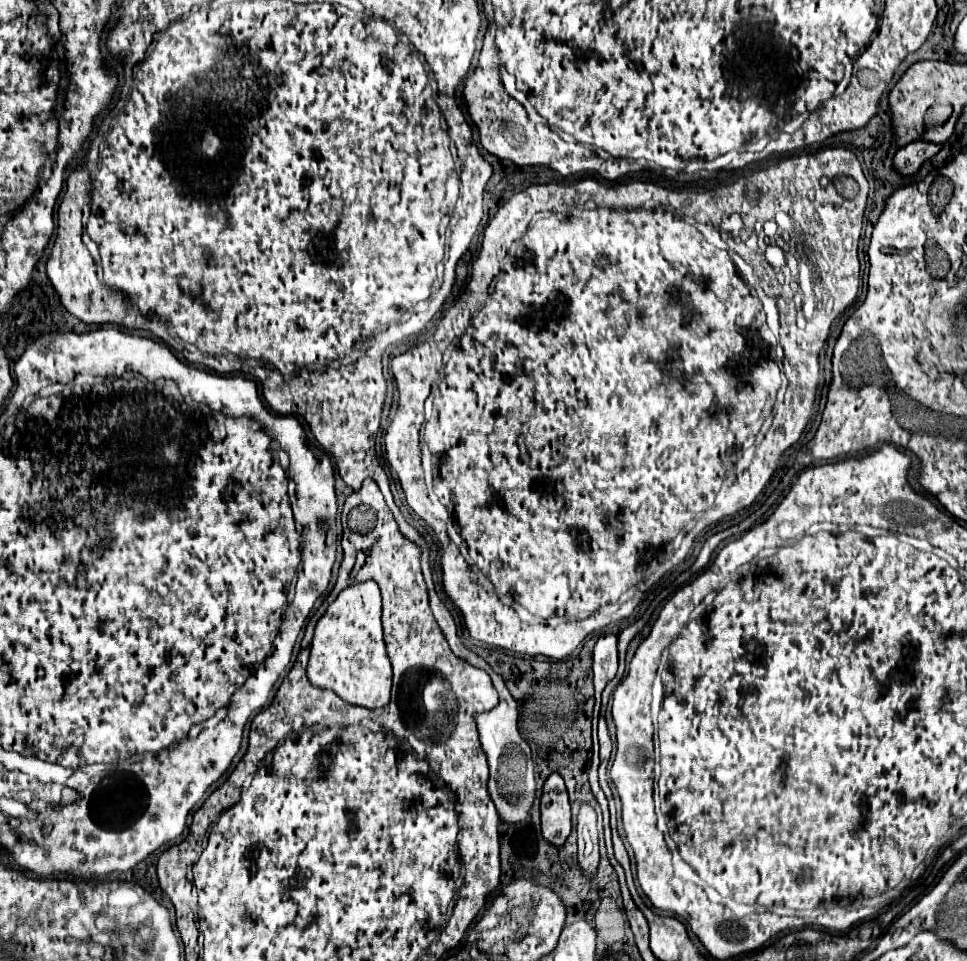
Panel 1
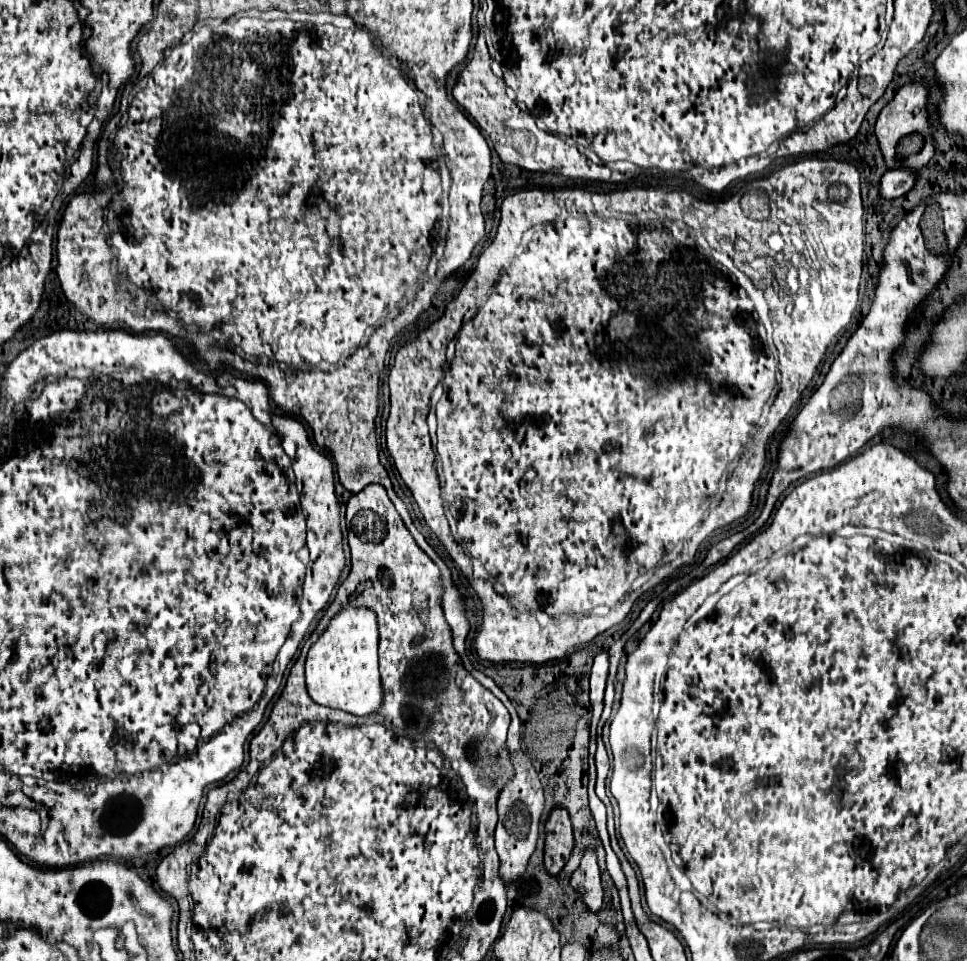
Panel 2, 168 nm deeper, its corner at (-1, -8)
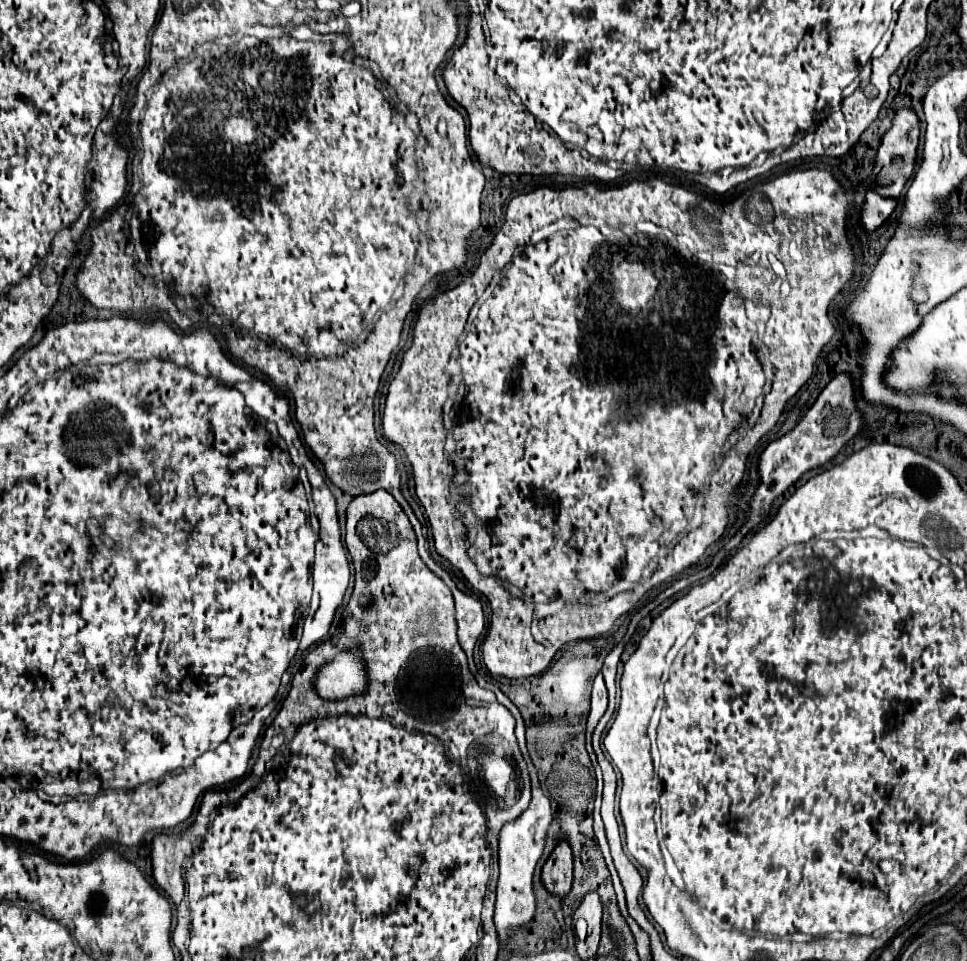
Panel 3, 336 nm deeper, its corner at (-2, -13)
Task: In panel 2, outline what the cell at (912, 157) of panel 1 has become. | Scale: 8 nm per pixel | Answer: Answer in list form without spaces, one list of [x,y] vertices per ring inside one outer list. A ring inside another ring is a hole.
[[[892,169],[886,171],[880,181],[880,197],[882,199],[896,199],[906,195],[916,181],[916,173],[910,173],[908,169]]]

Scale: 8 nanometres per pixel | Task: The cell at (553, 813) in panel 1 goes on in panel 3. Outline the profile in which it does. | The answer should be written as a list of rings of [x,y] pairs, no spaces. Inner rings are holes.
[[[561,840],[547,858],[541,872],[545,888],[555,896],[565,896],[573,880],[573,854],[567,840]]]

